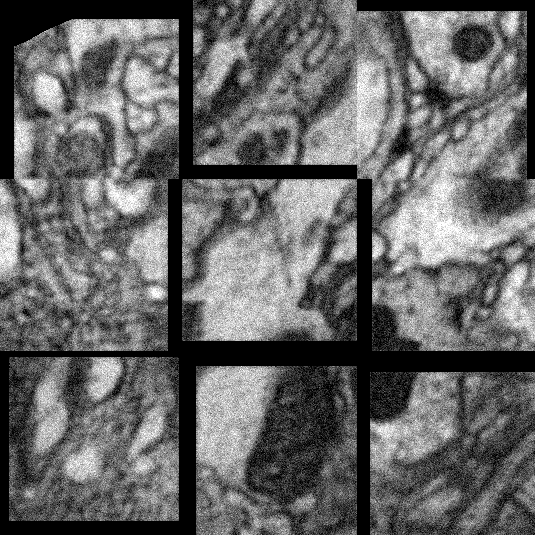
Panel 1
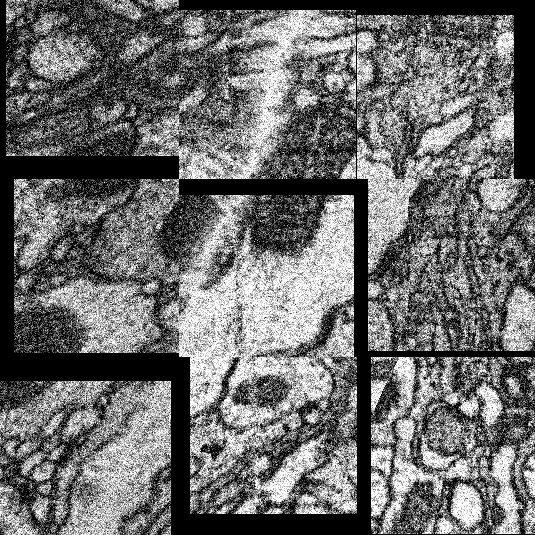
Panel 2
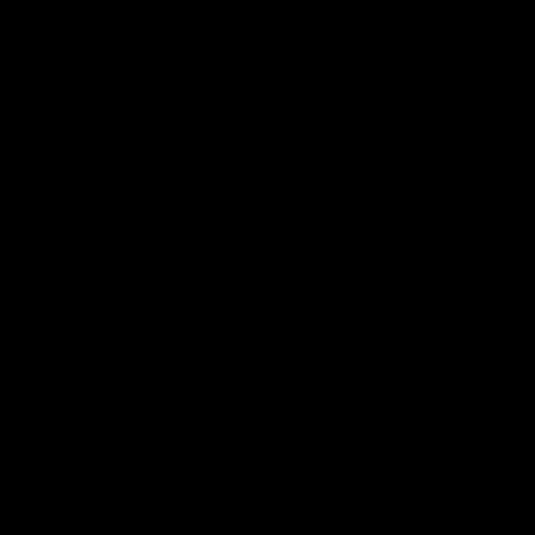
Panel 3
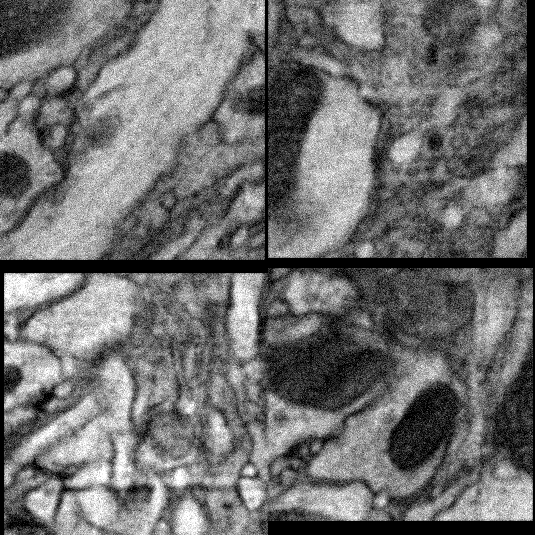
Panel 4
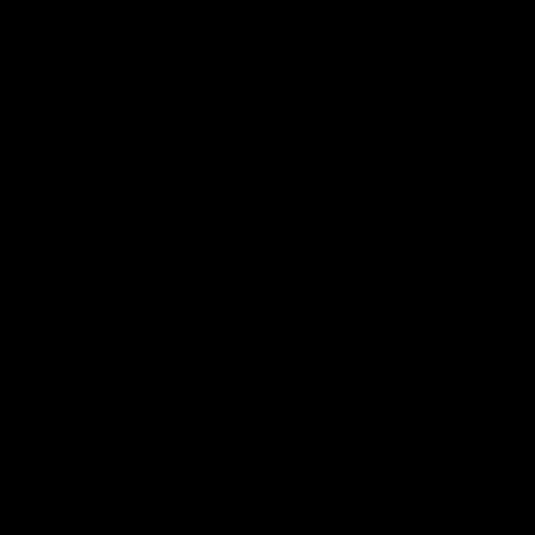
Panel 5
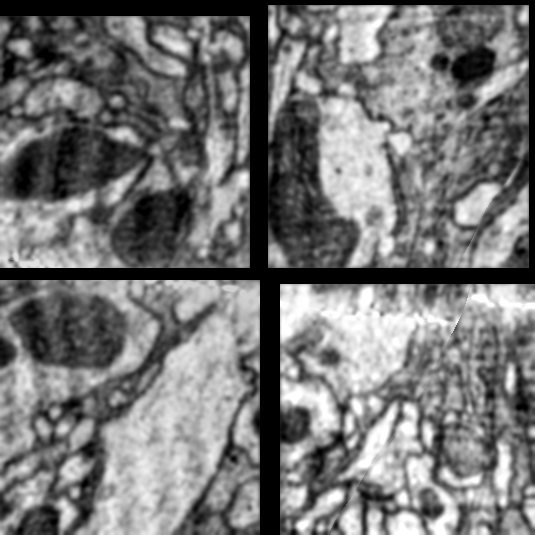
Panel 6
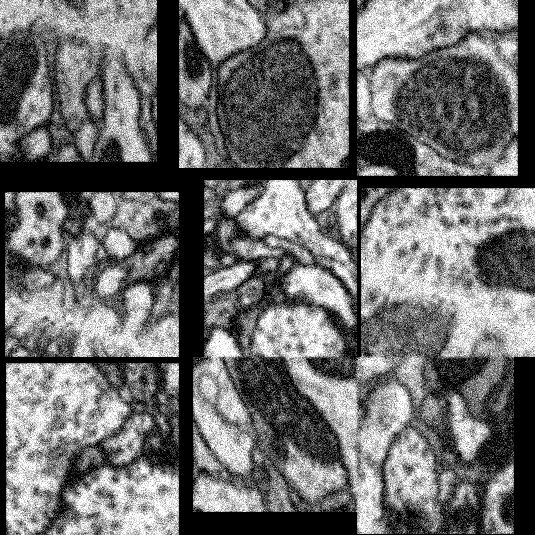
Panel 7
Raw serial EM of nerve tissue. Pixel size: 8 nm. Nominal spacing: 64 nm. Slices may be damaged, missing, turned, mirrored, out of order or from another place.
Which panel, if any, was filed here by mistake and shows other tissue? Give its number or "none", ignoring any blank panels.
7

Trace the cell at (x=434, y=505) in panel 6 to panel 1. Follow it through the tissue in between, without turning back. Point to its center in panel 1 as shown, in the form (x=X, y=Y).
(x=101, y=35)

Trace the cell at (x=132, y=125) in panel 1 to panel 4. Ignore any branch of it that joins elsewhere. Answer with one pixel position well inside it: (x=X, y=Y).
(x=95, y=473)

